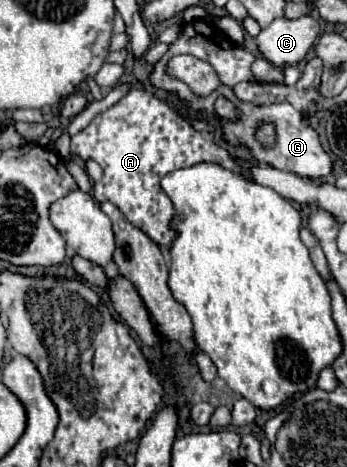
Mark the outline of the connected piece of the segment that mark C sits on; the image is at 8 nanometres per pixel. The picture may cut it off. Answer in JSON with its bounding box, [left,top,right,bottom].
[258,16,320,68]

